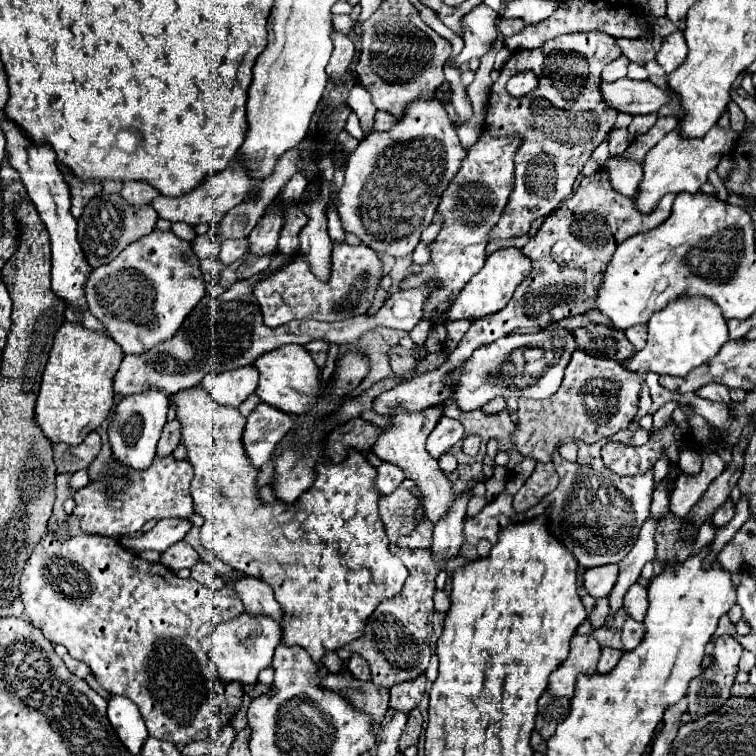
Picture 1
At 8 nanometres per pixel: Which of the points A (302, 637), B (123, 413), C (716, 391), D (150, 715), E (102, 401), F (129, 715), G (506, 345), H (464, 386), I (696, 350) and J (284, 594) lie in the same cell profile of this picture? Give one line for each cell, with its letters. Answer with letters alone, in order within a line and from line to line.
A J
B
C
D
E
F
G H
I

